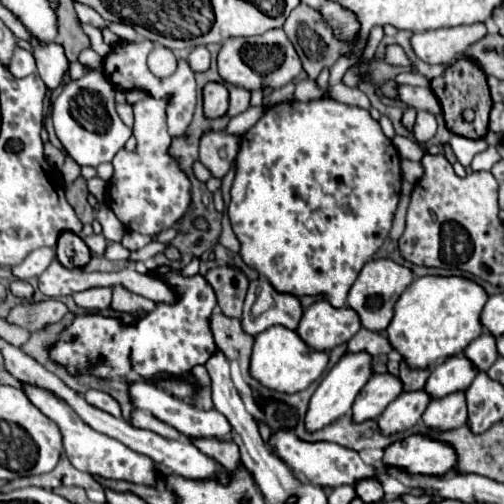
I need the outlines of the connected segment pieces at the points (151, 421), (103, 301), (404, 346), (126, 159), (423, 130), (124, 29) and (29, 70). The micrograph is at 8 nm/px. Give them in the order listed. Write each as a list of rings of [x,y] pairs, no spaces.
[[[133,409],[129,423],[131,423],[133,427],[149,429],[149,431],[153,431],[153,433],[159,433],[159,435],[165,437],[165,439],[179,439],[179,433],[177,433],[173,427],[167,427],[167,423],[155,419],[155,417],[153,417],[151,413],[147,413],[147,411]]]
[[[97,287],[89,291],[81,291],[73,295],[73,301],[77,307],[85,311],[99,311],[103,313],[111,305],[111,289],[109,287]]]
[[[419,277],[415,279],[393,307],[393,319],[387,327],[391,347],[405,359],[411,369],[429,369],[435,361],[461,355],[463,349],[483,333],[479,315],[487,303],[487,293],[477,283],[463,277]]]
[[[143,99],[133,105],[135,125],[133,135],[137,139],[137,151],[129,153],[121,149],[113,163],[113,177],[107,189],[107,205],[125,225],[125,229],[157,235],[163,229],[175,225],[175,221],[187,211],[191,203],[191,183],[185,173],[177,167],[177,161],[169,155],[171,135],[167,133],[165,101]]]
[[[417,111],[417,121],[415,121],[415,129],[413,129],[413,137],[417,143],[427,143],[437,131],[437,121],[435,115],[427,113],[427,111]]]
[[[107,23],[107,27],[113,29],[113,33],[117,37],[121,37],[121,39],[135,39],[137,37],[135,29],[131,25],[127,25],[127,23]]]
[[[17,47],[15,53],[13,53],[13,59],[11,59],[9,71],[11,71],[13,77],[17,77],[17,79],[23,79],[23,77],[27,77],[27,75],[33,75],[33,73],[37,71],[37,65],[35,65],[35,57],[33,57],[33,53]]]

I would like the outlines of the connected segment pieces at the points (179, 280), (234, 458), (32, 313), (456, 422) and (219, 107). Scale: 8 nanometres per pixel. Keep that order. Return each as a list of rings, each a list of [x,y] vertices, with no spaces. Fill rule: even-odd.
[[[157,265],[149,269],[147,275],[167,283],[175,291],[177,301],[157,303],[151,313],[133,321],[133,327],[139,331],[145,343],[131,349],[131,369],[141,379],[153,383],[159,389],[165,389],[173,397],[189,399],[191,403],[195,403],[195,387],[185,381],[185,375],[189,375],[195,365],[205,365],[207,359],[217,351],[209,327],[211,313],[217,305],[215,291],[203,275],[197,273],[193,277],[185,277],[179,269],[169,265]]]
[[[195,439],[195,447],[199,447],[199,451],[203,451],[205,455],[217,459],[227,471],[237,471],[241,467],[239,447],[235,447],[231,439]]]
[[[47,299],[39,305],[17,305],[7,321],[22,327],[41,327],[49,323],[57,323],[67,315],[67,307],[57,299]]]
[[[459,391],[455,395],[447,395],[443,399],[435,399],[429,403],[427,411],[423,413],[423,423],[429,429],[455,429],[467,423],[467,403],[465,393]]]
[[[207,83],[203,87],[203,111],[205,111],[205,117],[209,117],[209,119],[223,117],[227,113],[227,105],[229,105],[229,93],[227,93],[225,85]]]

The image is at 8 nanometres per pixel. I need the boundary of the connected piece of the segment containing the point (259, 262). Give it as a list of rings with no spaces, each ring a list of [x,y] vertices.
[[[331,97],[313,99],[307,103],[301,101],[285,101],[277,103],[273,107],[267,107],[263,117],[241,137],[241,149],[235,159],[235,179],[231,187],[231,205],[229,205],[229,219],[233,225],[233,231],[241,243],[241,259],[245,265],[255,269],[257,273],[265,275],[269,283],[279,293],[289,293],[295,297],[303,295],[323,295],[333,307],[345,307],[347,293],[357,279],[361,267],[375,255],[375,251],[383,245],[383,241],[389,235],[391,221],[399,203],[401,193],[401,157],[393,143],[383,135],[379,123],[369,115],[369,111],[353,105],[339,103]]]

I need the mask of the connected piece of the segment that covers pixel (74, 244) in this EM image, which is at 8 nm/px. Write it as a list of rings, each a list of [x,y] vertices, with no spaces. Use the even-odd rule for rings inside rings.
[[[63,231],[63,235],[59,235],[57,241],[57,259],[63,267],[77,269],[77,267],[85,267],[91,255],[89,255],[89,247],[79,235],[71,231]]]

